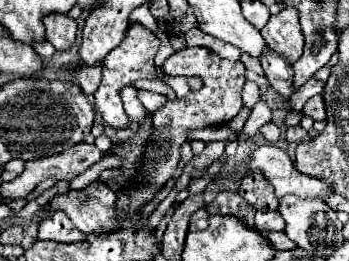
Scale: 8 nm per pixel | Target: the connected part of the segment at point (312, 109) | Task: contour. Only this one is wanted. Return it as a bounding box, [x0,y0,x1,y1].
[304,95,326,121]

